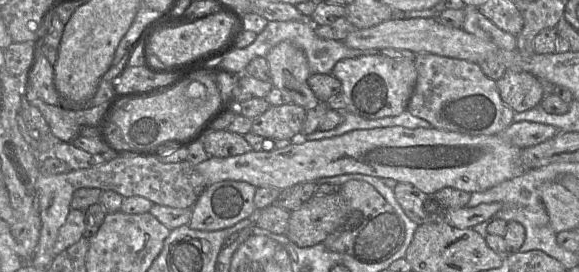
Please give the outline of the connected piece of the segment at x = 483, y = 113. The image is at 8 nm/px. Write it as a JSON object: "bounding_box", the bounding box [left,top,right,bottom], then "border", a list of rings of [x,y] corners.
{"bounding_box":[406,52,515,135],"border":[[[428,52],[417,53],[414,59],[417,79],[406,111],[413,116],[429,122],[432,127],[467,135],[498,135],[512,122],[515,112],[501,99],[496,81],[488,78],[480,65],[451,57]]]}

